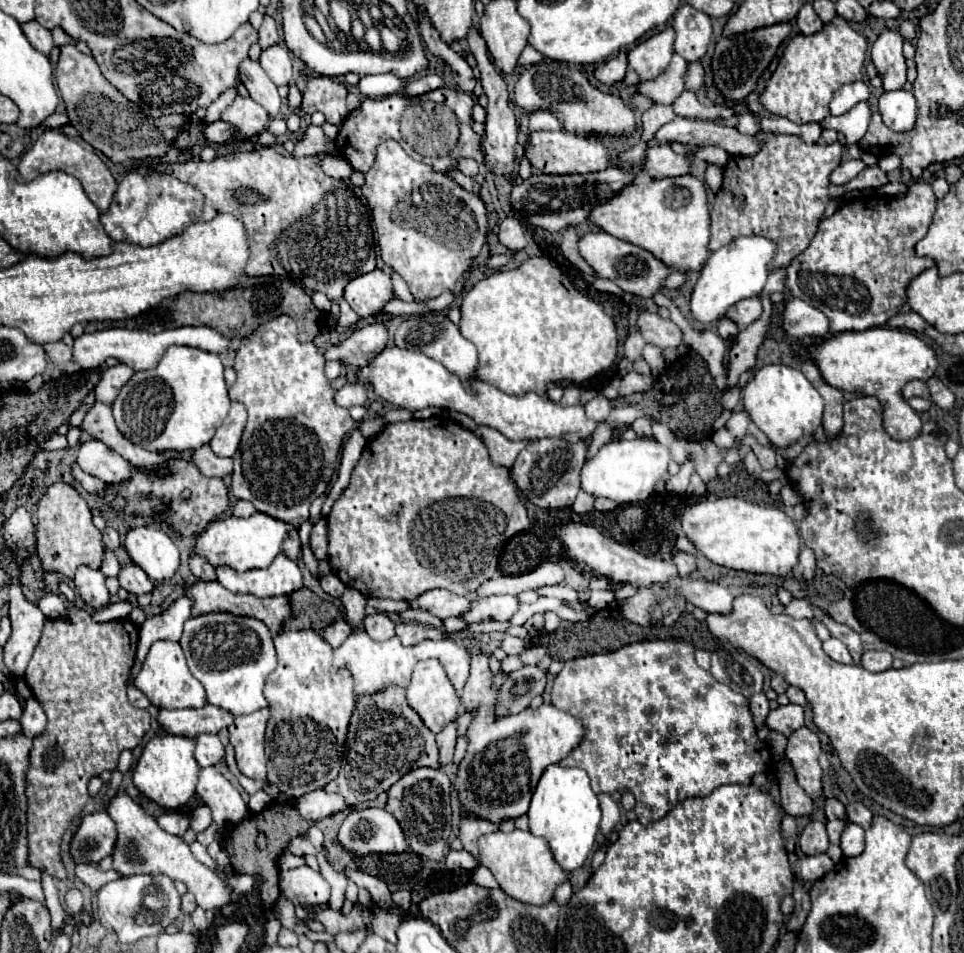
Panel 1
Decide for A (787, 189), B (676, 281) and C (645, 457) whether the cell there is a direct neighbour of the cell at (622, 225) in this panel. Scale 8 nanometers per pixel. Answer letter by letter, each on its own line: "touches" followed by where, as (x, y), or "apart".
A: touches (710, 229)
B: touches (680, 270)
C: apart

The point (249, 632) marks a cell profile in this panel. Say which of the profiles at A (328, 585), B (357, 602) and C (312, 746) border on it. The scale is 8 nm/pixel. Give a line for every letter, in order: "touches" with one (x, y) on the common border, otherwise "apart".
A: apart
B: apart
C: touches (271, 672)

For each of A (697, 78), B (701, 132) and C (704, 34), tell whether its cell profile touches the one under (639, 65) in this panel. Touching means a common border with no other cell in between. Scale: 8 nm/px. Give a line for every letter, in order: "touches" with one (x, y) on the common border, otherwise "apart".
A: apart
B: apart
C: touches (674, 37)

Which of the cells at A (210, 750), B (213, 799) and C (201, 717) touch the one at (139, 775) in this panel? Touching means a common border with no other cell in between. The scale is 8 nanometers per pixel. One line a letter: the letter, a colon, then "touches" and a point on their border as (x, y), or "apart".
A: touches (193, 754)
B: touches (197, 781)
C: touches (181, 735)

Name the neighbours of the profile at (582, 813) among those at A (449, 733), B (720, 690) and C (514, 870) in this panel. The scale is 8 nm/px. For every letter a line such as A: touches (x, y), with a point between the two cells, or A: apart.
A: apart
B: touches (585, 771)
C: touches (549, 851)

